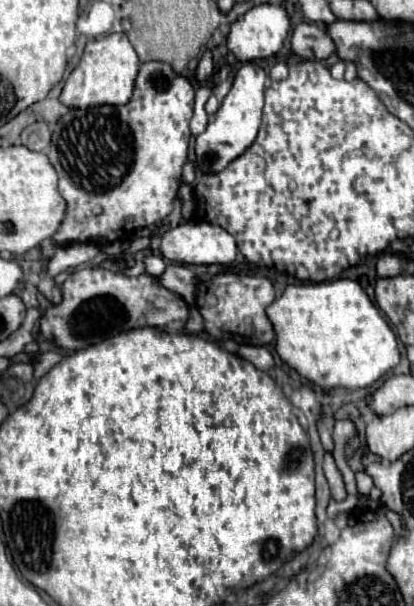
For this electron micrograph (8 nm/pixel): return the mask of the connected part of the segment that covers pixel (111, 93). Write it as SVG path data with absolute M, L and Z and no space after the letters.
M111 33L99 39L91 39L85 45L79 67L69 75L59 99L69 107L125 105L135 89L137 73L139 73L139 57L125 33Z

